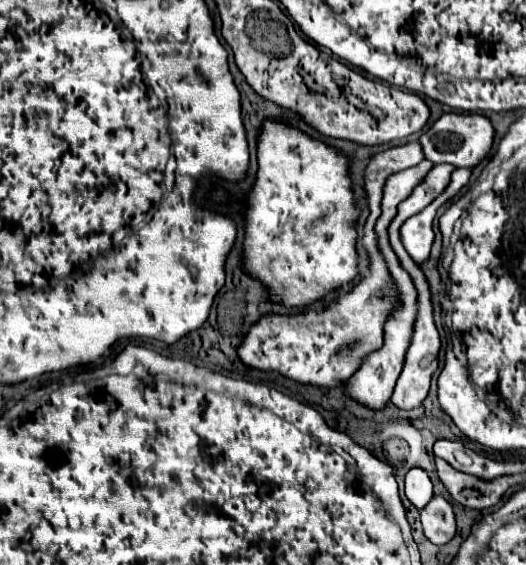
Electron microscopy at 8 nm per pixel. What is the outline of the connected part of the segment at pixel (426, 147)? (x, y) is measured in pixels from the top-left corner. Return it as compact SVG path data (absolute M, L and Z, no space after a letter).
M444 113L440 119L436 119L428 131L422 133L420 145L424 159L432 161L434 165L450 163L452 167L474 167L478 165L492 149L494 129L490 121L478 113Z

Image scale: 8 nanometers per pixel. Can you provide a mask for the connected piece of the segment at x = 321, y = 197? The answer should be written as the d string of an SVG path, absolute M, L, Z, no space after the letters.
M266 119L258 137L258 181L250 193L246 211L244 269L268 287L270 299L286 307L304 307L322 299L342 283L356 279L358 255L354 221L358 215L360 211L354 205L352 181L348 177L348 157L298 129Z

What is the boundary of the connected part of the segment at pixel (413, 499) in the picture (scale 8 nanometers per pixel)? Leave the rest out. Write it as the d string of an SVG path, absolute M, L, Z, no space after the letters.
M414 467L406 473L406 497L416 509L424 509L424 505L430 503L434 493L432 493L432 481L428 479L426 471Z

